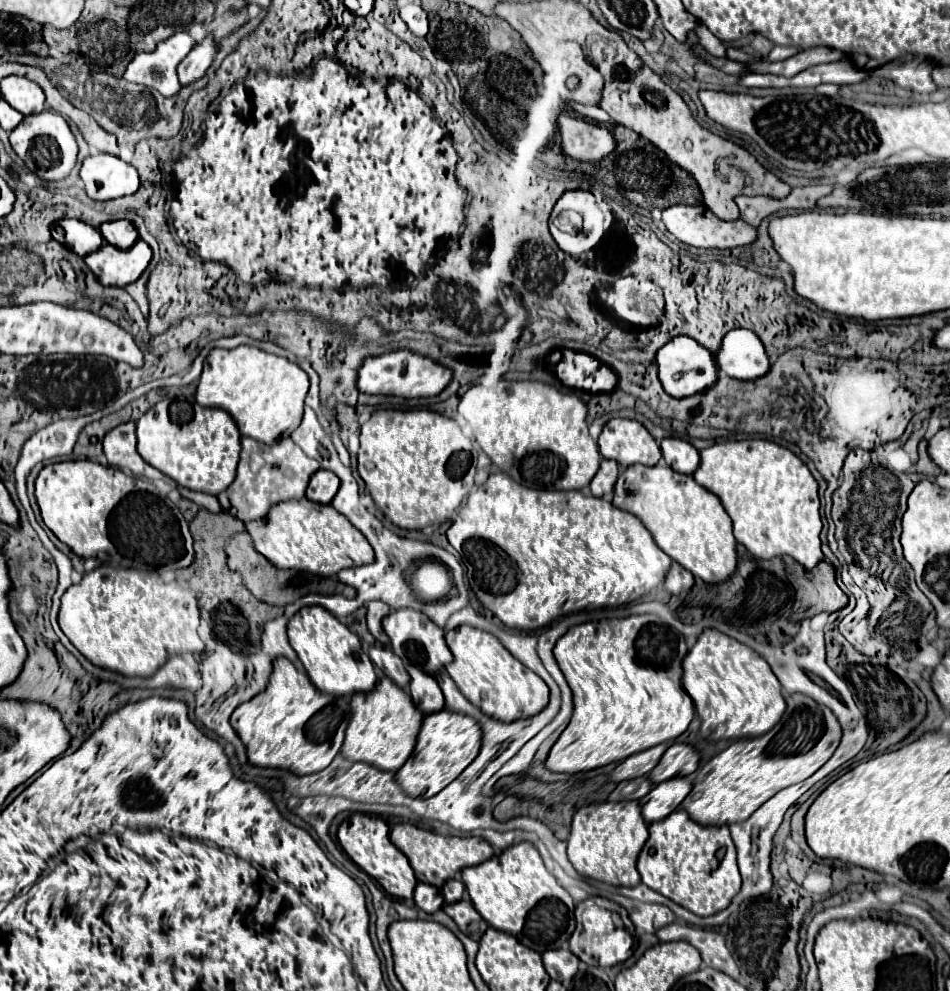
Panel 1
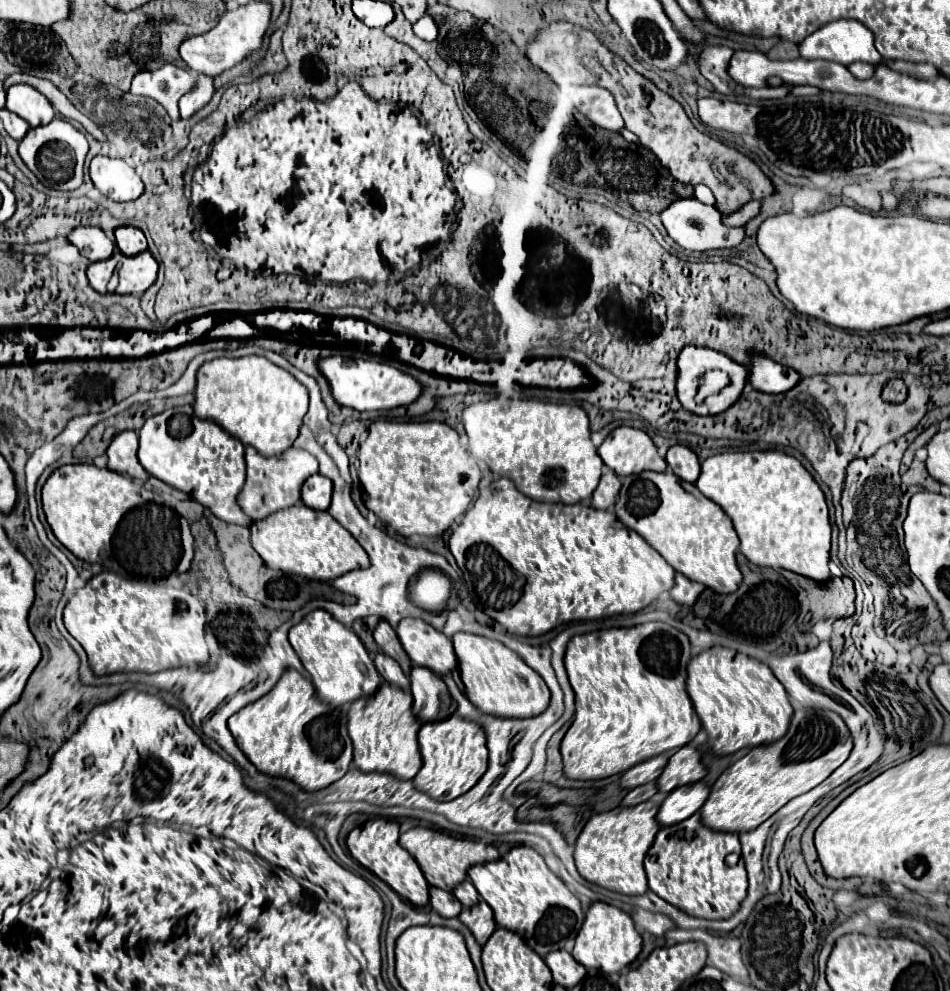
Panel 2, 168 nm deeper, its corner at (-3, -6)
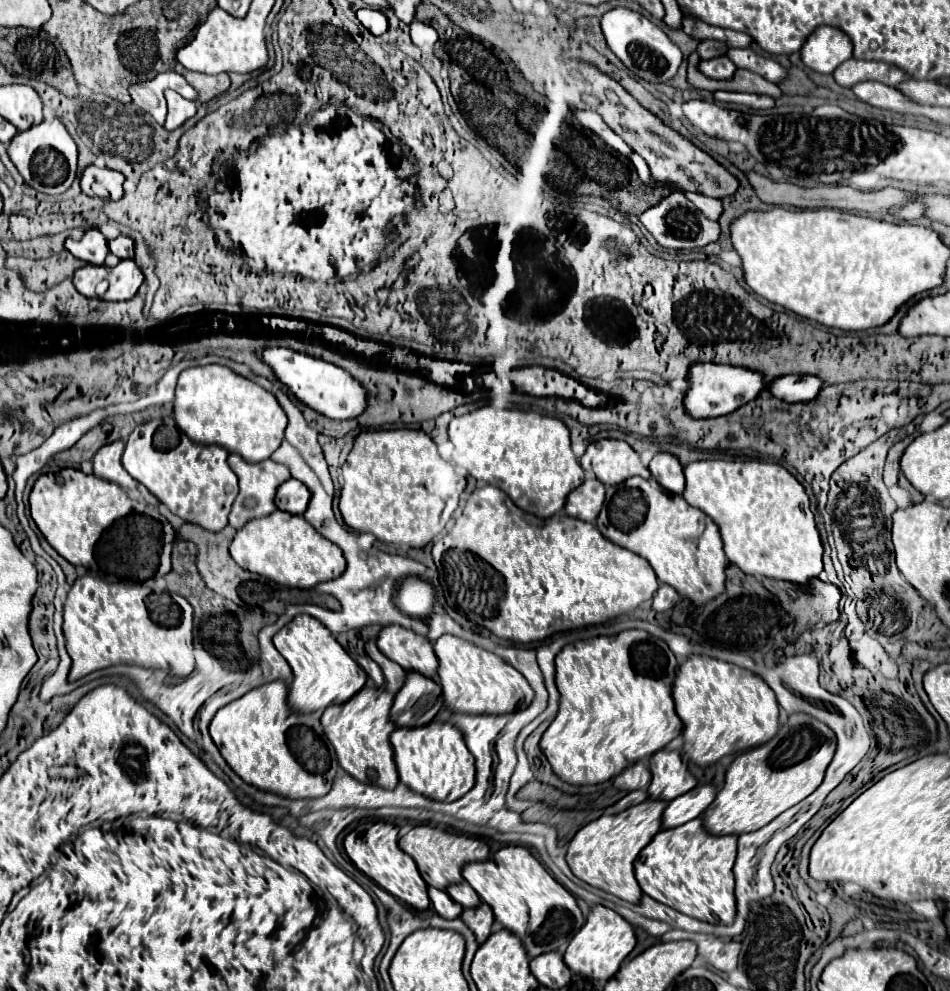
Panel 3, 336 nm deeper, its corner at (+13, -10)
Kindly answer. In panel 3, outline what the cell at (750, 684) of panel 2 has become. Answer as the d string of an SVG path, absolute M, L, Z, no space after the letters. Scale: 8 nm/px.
M692 655L678 667L674 679L676 713L684 723L684 753L706 767L724 755L768 743L778 733L778 703L774 691L752 671L706 655Z

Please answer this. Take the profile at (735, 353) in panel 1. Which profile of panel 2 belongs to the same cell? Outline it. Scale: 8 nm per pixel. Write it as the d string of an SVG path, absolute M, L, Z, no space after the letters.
M752 355L752 387L756 387L762 393L786 393L792 387L796 387L802 379L800 373L794 369L788 369L784 365L774 363L772 359L764 359L764 355Z

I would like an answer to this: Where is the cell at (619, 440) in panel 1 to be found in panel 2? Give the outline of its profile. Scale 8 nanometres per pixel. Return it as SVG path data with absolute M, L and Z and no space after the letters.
M634 427L614 429L598 447L598 455L616 475L626 477L642 471L664 471L668 465L658 455L652 439Z

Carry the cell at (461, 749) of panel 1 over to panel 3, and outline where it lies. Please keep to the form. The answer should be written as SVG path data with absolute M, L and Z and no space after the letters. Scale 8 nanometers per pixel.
M432 721L426 727L396 729L390 739L400 781L412 791L434 801L456 801L474 787L474 757L464 743L464 735L452 723Z

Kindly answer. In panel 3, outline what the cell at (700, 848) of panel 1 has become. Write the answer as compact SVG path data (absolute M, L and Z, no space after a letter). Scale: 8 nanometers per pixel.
M700 817L674 829L660 829L634 861L636 881L646 895L688 917L708 923L732 923L736 915L732 875L736 839L736 835L706 833Z

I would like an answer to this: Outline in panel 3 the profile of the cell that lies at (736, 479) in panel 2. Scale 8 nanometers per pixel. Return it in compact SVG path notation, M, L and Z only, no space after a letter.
M696 461L686 465L686 489L682 497L702 509L720 529L724 541L724 553L731 565L740 567L744 573L758 573L772 579L784 579L792 583L808 583L822 573L822 543L816 529L814 513L810 511L808 495L794 475L790 475L778 463L762 461Z

